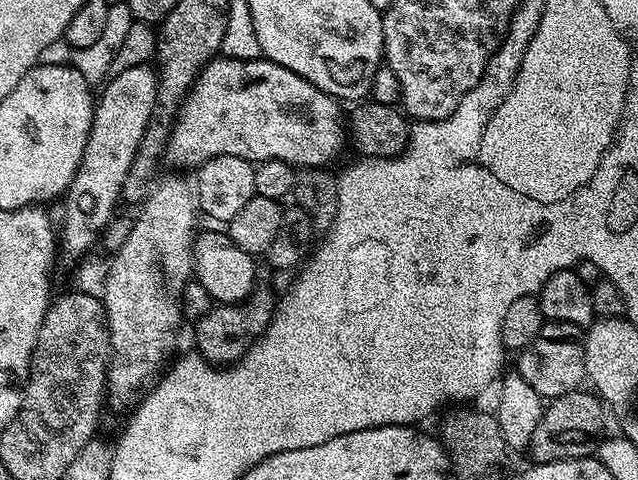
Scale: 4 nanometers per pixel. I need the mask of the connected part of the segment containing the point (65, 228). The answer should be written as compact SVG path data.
M144 64L116 74L109 78L101 86L102 94L97 94L94 102L94 114L92 115L92 127L88 135L88 143L84 147L84 155L80 159L80 167L67 187L64 194L66 210L62 213L62 225L60 221L60 247L73 259L81 258L89 254L95 244L99 244L100 238L106 231L107 225L114 220L116 210L120 205L124 179L132 167L132 159L136 159L136 151L140 139L144 139L144 131L150 121L155 120L156 106L158 104L158 75L149 64Z

